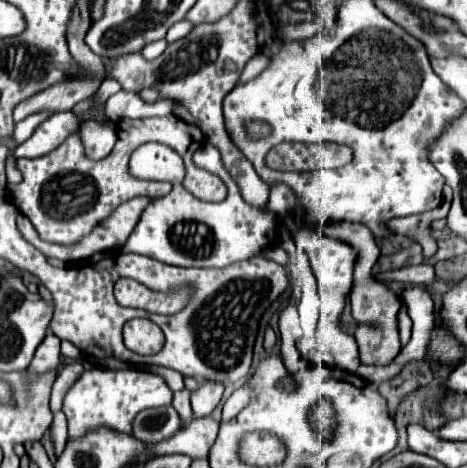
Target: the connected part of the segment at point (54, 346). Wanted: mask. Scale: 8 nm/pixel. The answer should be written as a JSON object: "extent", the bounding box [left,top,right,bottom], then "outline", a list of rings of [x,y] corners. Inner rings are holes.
{"extent":[31,333,59,375],"outline":[[[47,333],[47,337],[43,339],[43,343],[37,347],[35,351],[35,357],[31,361],[31,373],[39,375],[39,373],[45,373],[49,369],[55,369],[59,365],[59,337],[53,335],[53,333]]]}

